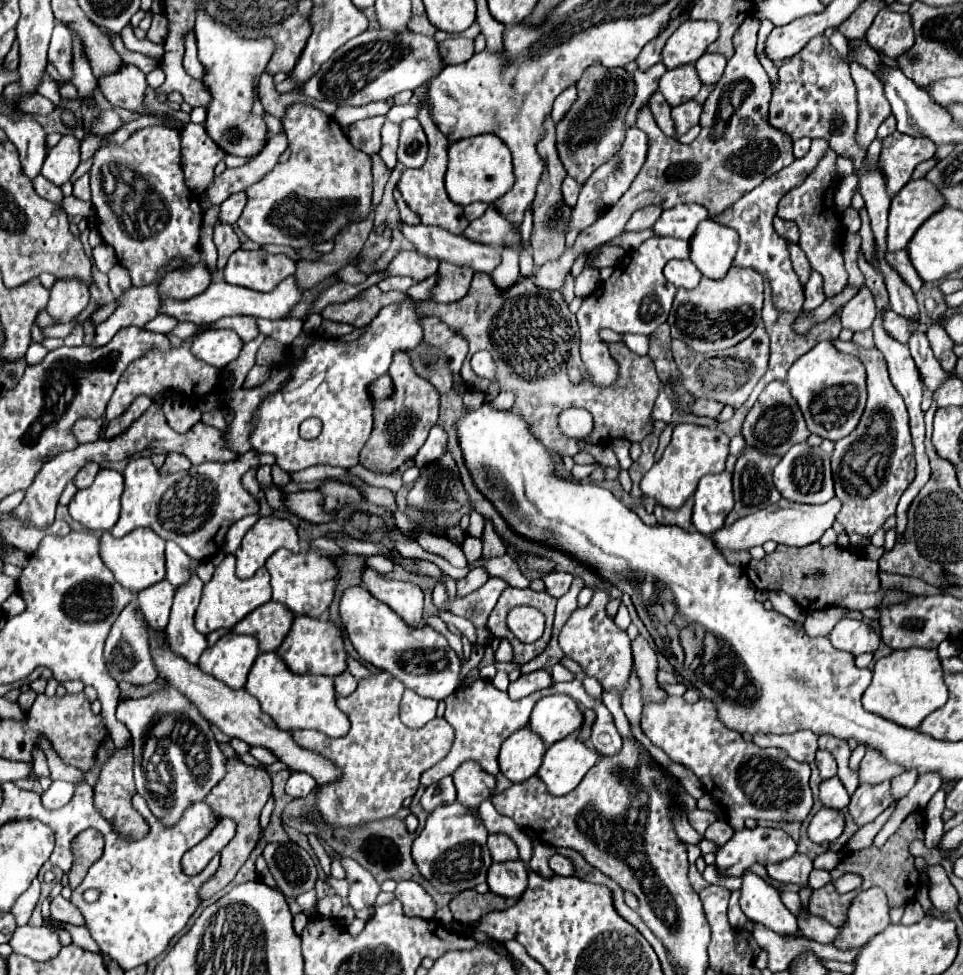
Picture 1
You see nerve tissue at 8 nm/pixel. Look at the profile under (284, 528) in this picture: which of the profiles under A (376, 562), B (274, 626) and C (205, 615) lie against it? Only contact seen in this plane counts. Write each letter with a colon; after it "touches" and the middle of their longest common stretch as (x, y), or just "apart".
A: apart
B: apart
C: touches (241, 577)

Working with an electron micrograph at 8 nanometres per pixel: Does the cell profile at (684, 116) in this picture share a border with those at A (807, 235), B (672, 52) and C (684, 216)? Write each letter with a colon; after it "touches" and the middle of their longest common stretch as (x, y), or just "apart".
A: apart
B: apart
C: apart

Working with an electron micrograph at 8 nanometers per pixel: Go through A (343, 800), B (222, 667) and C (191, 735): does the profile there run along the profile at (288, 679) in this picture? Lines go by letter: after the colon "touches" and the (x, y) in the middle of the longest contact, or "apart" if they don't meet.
A: touches (324, 732)
B: touches (250, 670)
C: apart

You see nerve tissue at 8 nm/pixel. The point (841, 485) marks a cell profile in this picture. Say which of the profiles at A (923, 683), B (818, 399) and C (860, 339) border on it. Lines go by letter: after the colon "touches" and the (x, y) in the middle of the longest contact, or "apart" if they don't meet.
A: apart
B: touches (865, 385)
C: touches (860, 346)

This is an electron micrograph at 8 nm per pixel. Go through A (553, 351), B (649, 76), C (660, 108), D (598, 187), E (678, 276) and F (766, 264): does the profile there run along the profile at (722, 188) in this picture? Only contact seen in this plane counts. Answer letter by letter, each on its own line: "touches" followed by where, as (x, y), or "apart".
A: touches (542, 288)
B: touches (637, 111)
C: touches (656, 122)
D: touches (632, 180)
E: apart
F: touches (753, 189)

